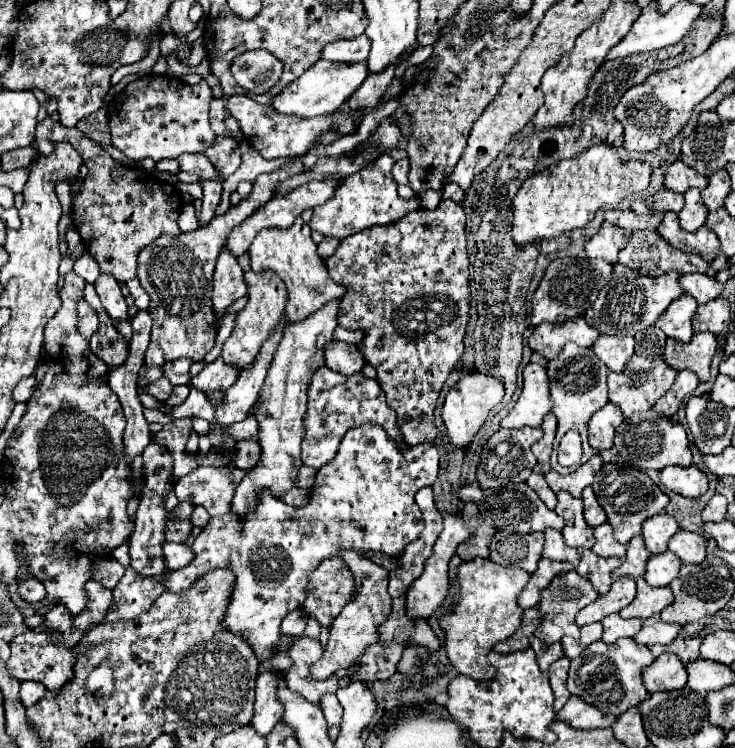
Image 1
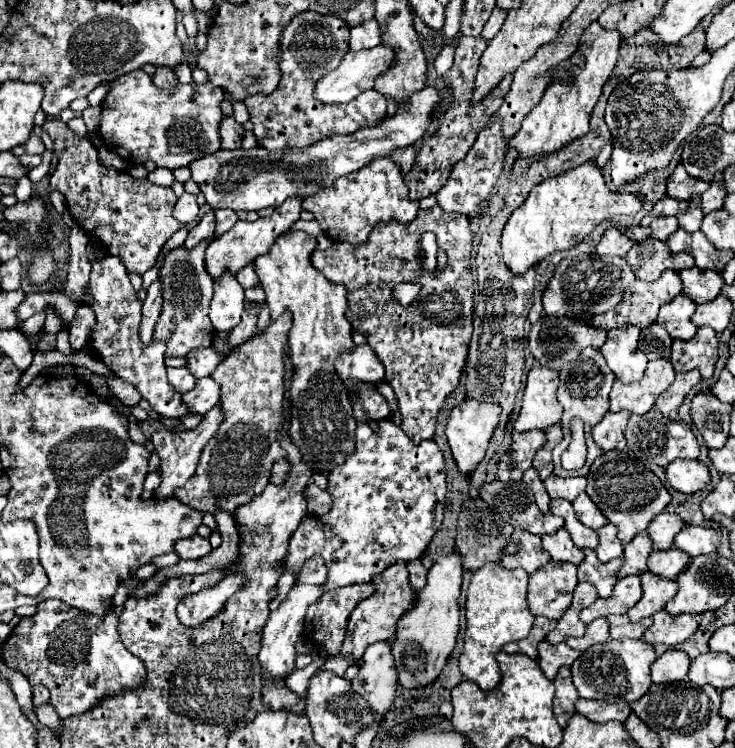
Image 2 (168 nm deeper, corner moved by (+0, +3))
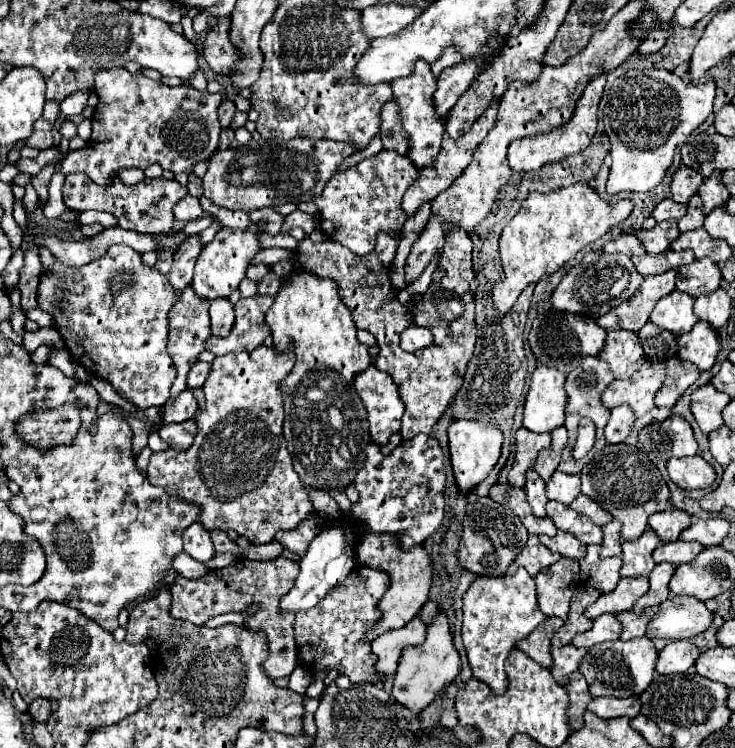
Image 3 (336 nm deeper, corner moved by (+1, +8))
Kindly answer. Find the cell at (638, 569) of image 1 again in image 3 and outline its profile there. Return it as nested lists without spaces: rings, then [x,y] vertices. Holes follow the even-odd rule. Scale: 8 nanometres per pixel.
[[[647,528],[639,540],[623,542],[621,576],[649,576],[655,568],[655,560],[651,558],[651,554],[657,544],[659,538],[651,528]]]

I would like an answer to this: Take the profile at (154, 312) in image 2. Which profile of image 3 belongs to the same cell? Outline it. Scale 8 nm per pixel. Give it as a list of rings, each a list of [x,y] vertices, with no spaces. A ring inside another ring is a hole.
[[[191,236],[179,252],[175,252],[173,256],[173,268],[171,272],[167,274],[169,282],[183,290],[191,284],[191,278],[193,278],[193,268],[195,268],[195,262],[197,262],[197,256],[201,252],[201,244],[199,244],[199,238],[197,236]]]

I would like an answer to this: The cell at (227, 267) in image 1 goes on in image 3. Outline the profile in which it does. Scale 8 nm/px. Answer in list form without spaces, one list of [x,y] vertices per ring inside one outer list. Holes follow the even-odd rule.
[[[227,298],[213,300],[209,306],[209,316],[211,316],[211,334],[219,338],[229,336],[233,320],[235,320],[233,304]]]

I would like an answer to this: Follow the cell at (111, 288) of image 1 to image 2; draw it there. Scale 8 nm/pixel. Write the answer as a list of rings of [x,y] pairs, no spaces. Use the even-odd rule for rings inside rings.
[[[104,257],[92,265],[90,273],[90,293],[94,297],[92,309],[96,313],[96,327],[92,329],[90,347],[94,353],[102,357],[102,361],[124,381],[132,383],[140,395],[150,403],[150,407],[162,417],[186,417],[192,411],[184,409],[182,395],[172,389],[166,379],[164,367],[164,351],[166,345],[160,341],[152,341],[150,345],[140,345],[138,327],[140,327],[140,309],[142,303],[136,297],[134,287],[128,281],[128,273],[118,257]],[[168,403],[168,405],[166,405]]]

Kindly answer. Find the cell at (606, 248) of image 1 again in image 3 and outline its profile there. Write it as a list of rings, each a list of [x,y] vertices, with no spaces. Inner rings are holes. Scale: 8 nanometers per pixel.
[[[623,234],[617,240],[611,240],[603,246],[603,252],[607,254],[625,254],[625,256],[641,256],[645,254],[645,248],[641,240],[635,234]]]

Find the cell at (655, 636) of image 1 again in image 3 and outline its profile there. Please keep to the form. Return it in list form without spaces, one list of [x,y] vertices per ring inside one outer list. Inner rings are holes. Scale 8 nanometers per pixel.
[[[675,596],[659,604],[659,610],[647,626],[647,638],[683,640],[703,634],[713,622],[713,612],[707,610],[705,602],[691,596]]]

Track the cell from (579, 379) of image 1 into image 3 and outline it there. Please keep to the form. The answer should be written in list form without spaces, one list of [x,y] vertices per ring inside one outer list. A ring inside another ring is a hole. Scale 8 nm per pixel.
[[[587,356],[583,358],[583,364],[579,368],[575,368],[569,376],[567,376],[567,382],[565,382],[565,390],[569,394],[569,402],[567,402],[567,420],[565,420],[565,428],[569,430],[569,442],[563,450],[563,460],[559,464],[559,472],[565,472],[565,474],[579,474],[581,468],[591,460],[591,456],[595,452],[599,452],[607,442],[605,442],[605,436],[603,436],[603,428],[607,424],[607,416],[611,414],[607,408],[603,408],[603,402],[601,402],[601,394],[605,392],[605,388],[611,384],[613,376],[611,376],[611,370],[607,368],[607,364],[599,358],[593,358],[593,356]],[[587,416],[593,420],[593,424],[597,426],[597,440],[595,440],[595,450],[591,450],[583,460],[575,460],[573,458],[573,446],[575,446],[575,440],[577,440],[577,426],[579,426],[579,420]]]

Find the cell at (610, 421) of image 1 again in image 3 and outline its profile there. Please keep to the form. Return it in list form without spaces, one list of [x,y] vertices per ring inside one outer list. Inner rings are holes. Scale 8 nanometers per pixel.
[[[617,406],[611,410],[611,418],[605,426],[605,438],[607,442],[623,442],[631,432],[633,432],[633,424],[635,424],[635,414],[631,412],[631,408]]]

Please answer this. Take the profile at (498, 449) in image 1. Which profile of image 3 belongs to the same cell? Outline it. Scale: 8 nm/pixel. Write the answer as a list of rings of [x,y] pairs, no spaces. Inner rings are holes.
[[[527,428],[517,430],[517,448],[515,448],[515,462],[509,472],[509,484],[513,486],[525,486],[525,472],[533,468],[537,454],[543,448],[551,446],[551,436],[549,434],[533,434]]]

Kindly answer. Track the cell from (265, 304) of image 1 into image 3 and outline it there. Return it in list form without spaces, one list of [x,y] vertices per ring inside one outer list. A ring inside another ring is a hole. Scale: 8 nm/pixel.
[[[259,346],[253,352],[225,354],[213,362],[213,370],[203,386],[205,408],[195,412],[199,432],[191,448],[183,452],[153,452],[147,478],[153,486],[163,486],[169,496],[199,506],[199,524],[205,530],[235,530],[251,544],[267,544],[279,530],[293,530],[315,514],[307,488],[293,472],[291,456],[281,432],[283,398],[279,384],[293,368],[293,352],[277,354],[275,348]]]

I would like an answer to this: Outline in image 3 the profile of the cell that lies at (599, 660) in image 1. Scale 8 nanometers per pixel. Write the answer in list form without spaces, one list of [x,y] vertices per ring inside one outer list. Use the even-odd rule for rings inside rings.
[[[635,638],[629,642],[613,640],[593,646],[581,662],[579,672],[587,678],[589,692],[593,696],[615,696],[615,698],[629,698],[641,694],[653,680],[655,672],[657,650],[649,638]]]

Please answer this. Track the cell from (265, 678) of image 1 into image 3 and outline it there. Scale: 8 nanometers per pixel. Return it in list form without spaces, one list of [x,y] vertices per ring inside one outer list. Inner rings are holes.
[[[331,522],[323,524],[321,532],[309,544],[307,554],[301,558],[301,572],[299,572],[291,592],[287,596],[283,596],[281,608],[291,610],[291,612],[299,612],[303,608],[313,608],[331,588],[335,588],[337,584],[341,584],[347,578],[347,574],[351,572],[351,568],[355,564],[357,564],[357,560],[355,560],[351,548],[347,548],[345,528],[335,526]]]

